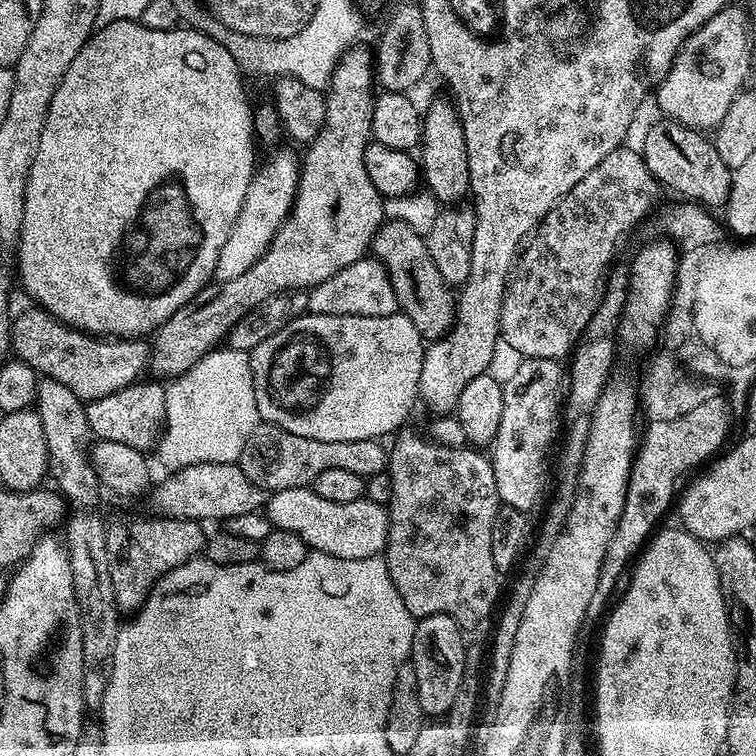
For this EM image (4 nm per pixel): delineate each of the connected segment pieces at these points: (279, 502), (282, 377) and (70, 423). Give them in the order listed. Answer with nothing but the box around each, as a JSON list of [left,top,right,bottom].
[[266,486,388,560],[250,314,426,442],[34,378,98,508]]

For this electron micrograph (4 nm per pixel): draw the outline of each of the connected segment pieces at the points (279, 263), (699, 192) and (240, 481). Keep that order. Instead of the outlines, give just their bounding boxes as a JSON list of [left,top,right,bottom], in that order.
[[150,50,386,378],[642,118,733,210],[151,463,265,522]]

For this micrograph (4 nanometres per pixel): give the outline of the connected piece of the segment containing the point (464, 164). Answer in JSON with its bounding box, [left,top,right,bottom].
[418,99,469,206]

